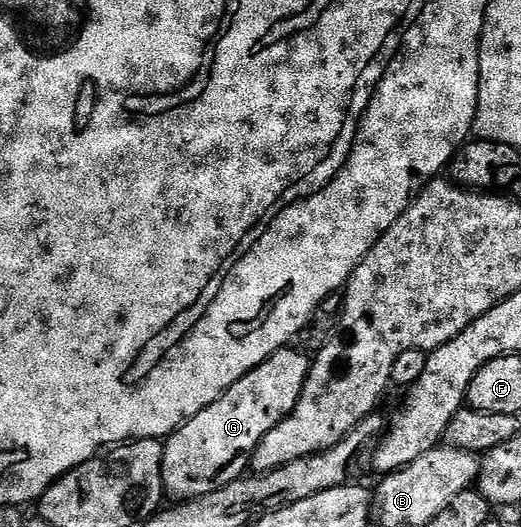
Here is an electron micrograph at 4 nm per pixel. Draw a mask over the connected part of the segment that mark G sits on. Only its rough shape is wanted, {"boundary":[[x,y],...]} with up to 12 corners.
{"boundary":[[272,353],[164,443],[171,500],[247,474],[311,356]]}

